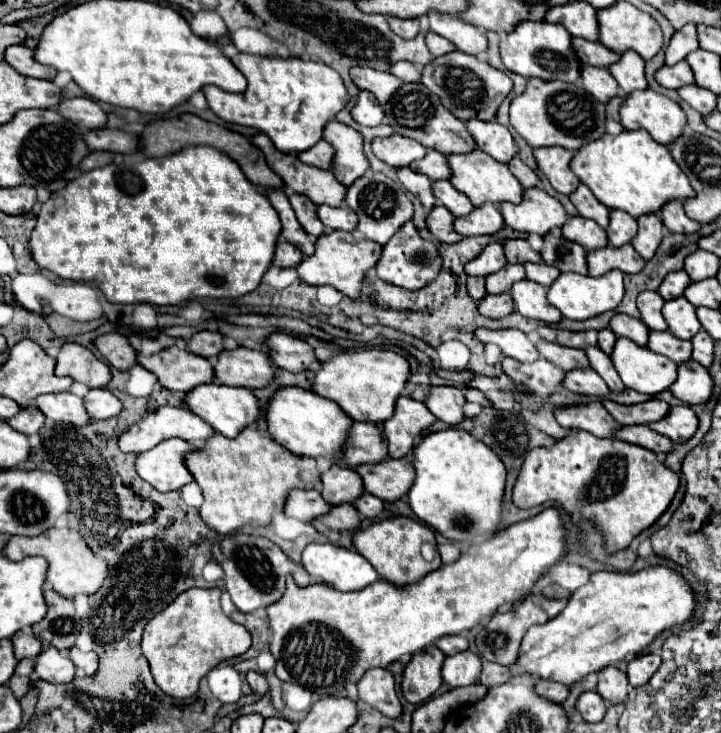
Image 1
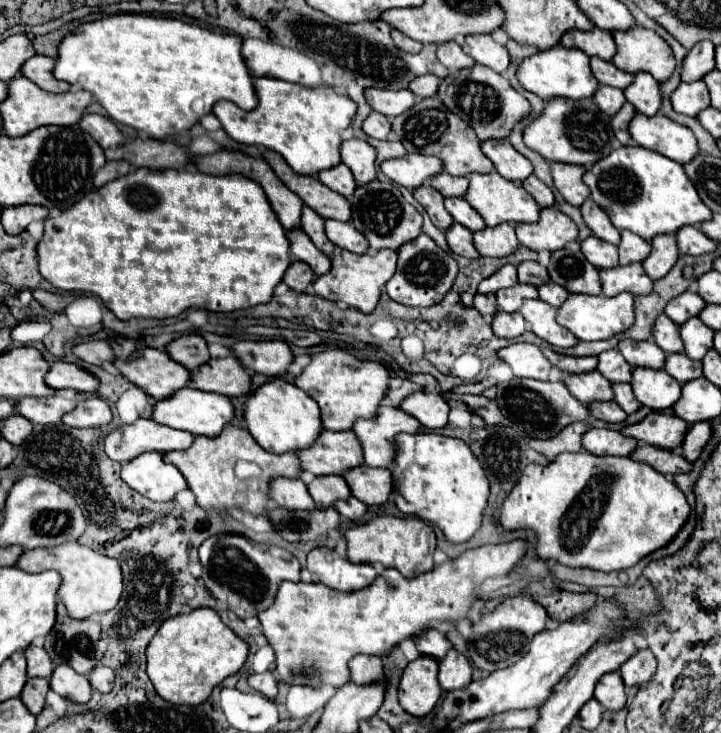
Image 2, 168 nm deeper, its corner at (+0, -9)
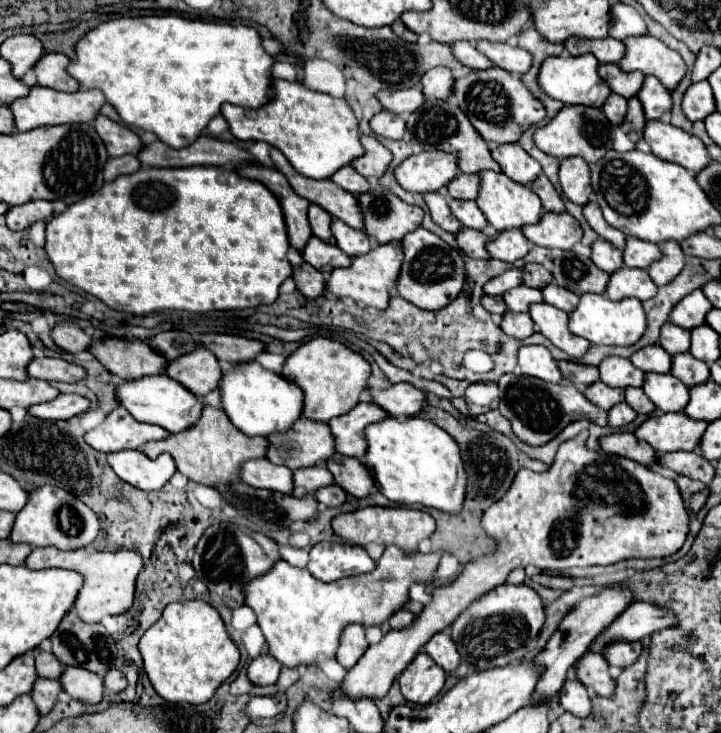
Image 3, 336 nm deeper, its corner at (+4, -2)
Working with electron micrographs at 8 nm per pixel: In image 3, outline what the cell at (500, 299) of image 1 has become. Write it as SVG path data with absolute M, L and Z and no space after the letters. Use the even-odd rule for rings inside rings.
M506 310L506 314L502 316L502 322L500 322L500 328L508 334L508 336L514 336L514 338L526 338L526 336L530 336L532 332L534 332L534 328L532 328L532 318L530 318L530 314L526 314L526 312L522 312L522 314L518 314L518 312L512 312L512 310Z

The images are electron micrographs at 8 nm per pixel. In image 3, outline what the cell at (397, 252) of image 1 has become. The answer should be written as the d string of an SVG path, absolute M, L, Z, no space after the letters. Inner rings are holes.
M424 228L406 234L402 238L402 248L404 260L398 274L396 290L404 300L422 310L440 310L446 306L446 302L452 302L452 298L460 294L464 284L464 262L458 250L450 248L442 238Z

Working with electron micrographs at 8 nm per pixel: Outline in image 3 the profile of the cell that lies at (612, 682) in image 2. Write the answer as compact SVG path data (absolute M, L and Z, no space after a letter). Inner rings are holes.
M584 654L582 660L576 662L576 678L598 696L612 696L616 682L608 674L608 662L602 654Z

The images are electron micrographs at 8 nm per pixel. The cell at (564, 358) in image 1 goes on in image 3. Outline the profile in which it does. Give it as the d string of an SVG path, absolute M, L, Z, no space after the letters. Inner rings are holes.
M598 380L598 382L594 382L594 386L586 386L584 396L590 402L594 402L596 406L600 406L602 410L610 410L614 404L618 404L618 402L624 400L624 390L606 386L604 382Z

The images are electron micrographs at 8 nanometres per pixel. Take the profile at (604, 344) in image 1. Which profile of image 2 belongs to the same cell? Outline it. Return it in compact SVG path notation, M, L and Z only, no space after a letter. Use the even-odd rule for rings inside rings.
M618 349L604 351L598 357L598 371L610 383L630 383L632 381L632 367L626 363L626 359L622 357Z

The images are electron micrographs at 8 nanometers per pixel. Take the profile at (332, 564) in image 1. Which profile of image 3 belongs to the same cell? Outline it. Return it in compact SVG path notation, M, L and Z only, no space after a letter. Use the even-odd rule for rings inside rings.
M318 542L310 550L310 562L306 568L318 580L332 582L346 576L370 572L376 568L376 562L362 546L350 546L342 542Z

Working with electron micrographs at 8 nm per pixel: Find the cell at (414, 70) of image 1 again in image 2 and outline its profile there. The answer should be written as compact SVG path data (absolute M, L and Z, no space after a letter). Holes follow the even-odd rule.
M422 75L410 83L410 91L420 99L434 97L438 93L438 87L440 87L440 79L436 75Z

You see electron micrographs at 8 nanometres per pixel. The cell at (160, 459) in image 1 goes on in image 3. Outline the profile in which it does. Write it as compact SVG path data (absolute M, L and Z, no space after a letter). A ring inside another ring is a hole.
M122 450L108 454L108 464L124 482L140 490L160 490L176 474L170 454L160 454L156 460L150 460L140 450Z

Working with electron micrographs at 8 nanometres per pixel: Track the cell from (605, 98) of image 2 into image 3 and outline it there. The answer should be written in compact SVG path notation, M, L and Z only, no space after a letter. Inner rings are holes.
M610 92L610 98L606 98L602 110L604 110L604 114L608 116L610 122L620 124L622 118L624 118L624 114L626 114L626 98L622 98L620 94Z

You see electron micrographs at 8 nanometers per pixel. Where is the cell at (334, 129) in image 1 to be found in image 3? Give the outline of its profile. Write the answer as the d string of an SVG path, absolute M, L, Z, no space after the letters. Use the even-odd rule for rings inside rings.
M360 136L360 142L366 152L362 154L362 158L356 158L354 162L350 162L352 168L366 178L372 178L372 176L380 178L392 160L392 152L384 148L374 136Z

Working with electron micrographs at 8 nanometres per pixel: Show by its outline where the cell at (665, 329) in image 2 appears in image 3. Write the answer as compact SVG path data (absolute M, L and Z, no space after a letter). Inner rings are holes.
M666 322L666 326L662 326L662 330L660 330L658 342L672 356L678 352L686 352L690 348L690 330L682 330L682 328L674 326L672 322Z

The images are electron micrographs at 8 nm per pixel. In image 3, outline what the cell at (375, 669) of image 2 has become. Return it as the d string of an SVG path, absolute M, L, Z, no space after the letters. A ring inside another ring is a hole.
M350 624L342 632L336 660L348 670L358 662L358 658L366 652L366 648L368 648L368 640L366 640L364 628L358 624Z

